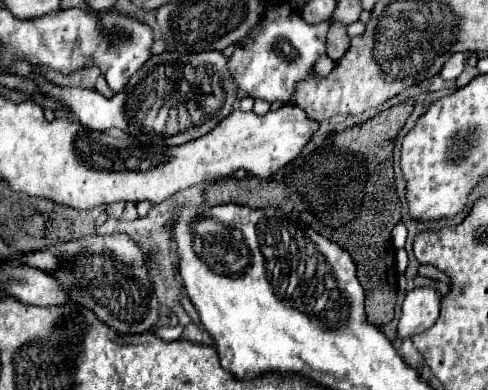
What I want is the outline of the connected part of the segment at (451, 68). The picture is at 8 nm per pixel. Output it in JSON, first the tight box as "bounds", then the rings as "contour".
{"bounds":[440,53,466,79],"contour":[[[454,53],[454,55],[446,61],[446,65],[444,65],[444,69],[440,71],[440,75],[442,75],[444,79],[456,79],[456,77],[462,73],[462,69],[464,69],[464,61],[466,61],[466,55],[464,55],[464,53]]]}

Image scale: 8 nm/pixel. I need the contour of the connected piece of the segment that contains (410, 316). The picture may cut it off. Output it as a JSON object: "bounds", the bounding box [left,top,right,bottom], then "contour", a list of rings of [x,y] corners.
{"bounds":[398,289,440,339],"contour":[[[414,289],[402,303],[398,339],[410,339],[430,329],[440,311],[440,293],[436,289]]]}

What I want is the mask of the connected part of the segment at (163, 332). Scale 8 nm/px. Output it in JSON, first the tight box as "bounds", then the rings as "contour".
{"bounds":[154,325,184,341],"contour":[[[176,325],[176,327],[158,327],[158,329],[154,329],[154,333],[156,333],[160,339],[164,339],[164,341],[178,341],[180,335],[182,335],[182,331],[184,331],[182,325]]]}

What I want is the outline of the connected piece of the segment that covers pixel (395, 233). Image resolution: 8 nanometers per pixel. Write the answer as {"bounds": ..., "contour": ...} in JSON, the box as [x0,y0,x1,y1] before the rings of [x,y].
{"bounds":[392,223,406,249],"contour":[[[398,223],[392,229],[392,243],[397,249],[404,247],[404,243],[406,243],[406,227],[404,227],[404,223]]]}

